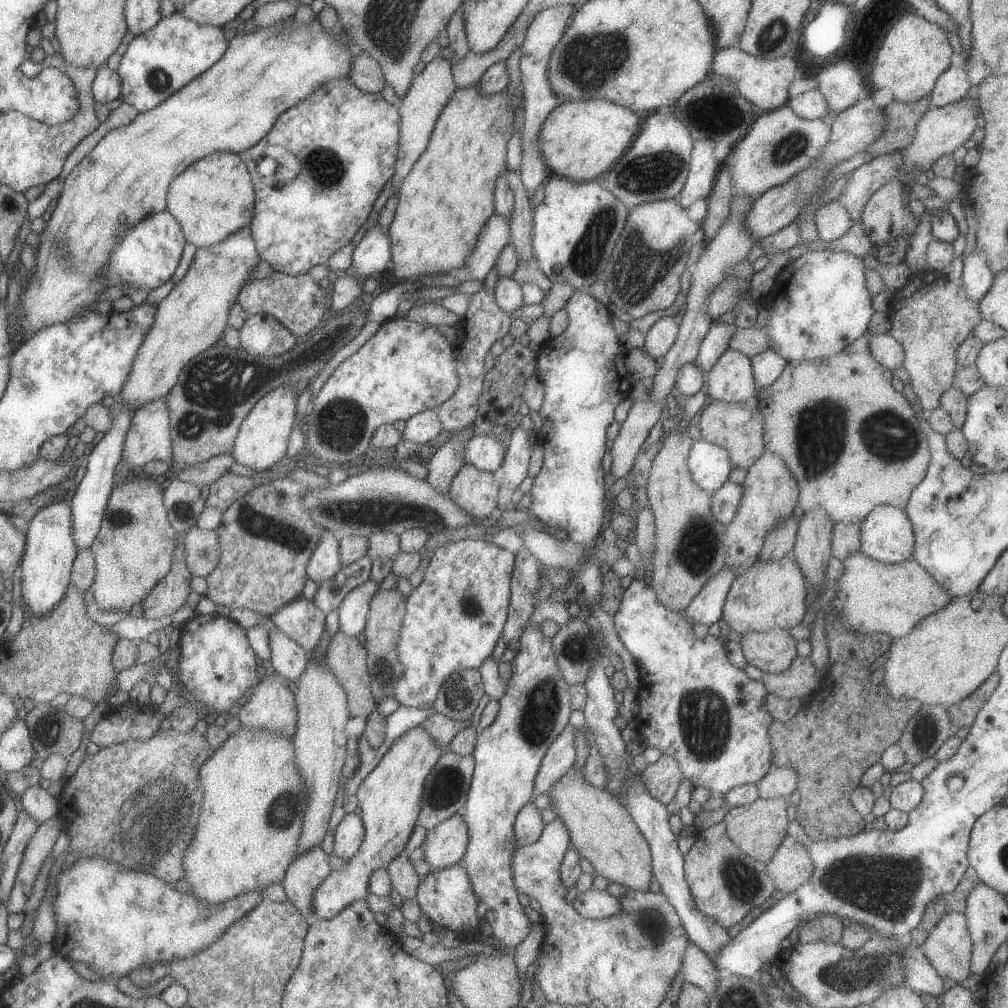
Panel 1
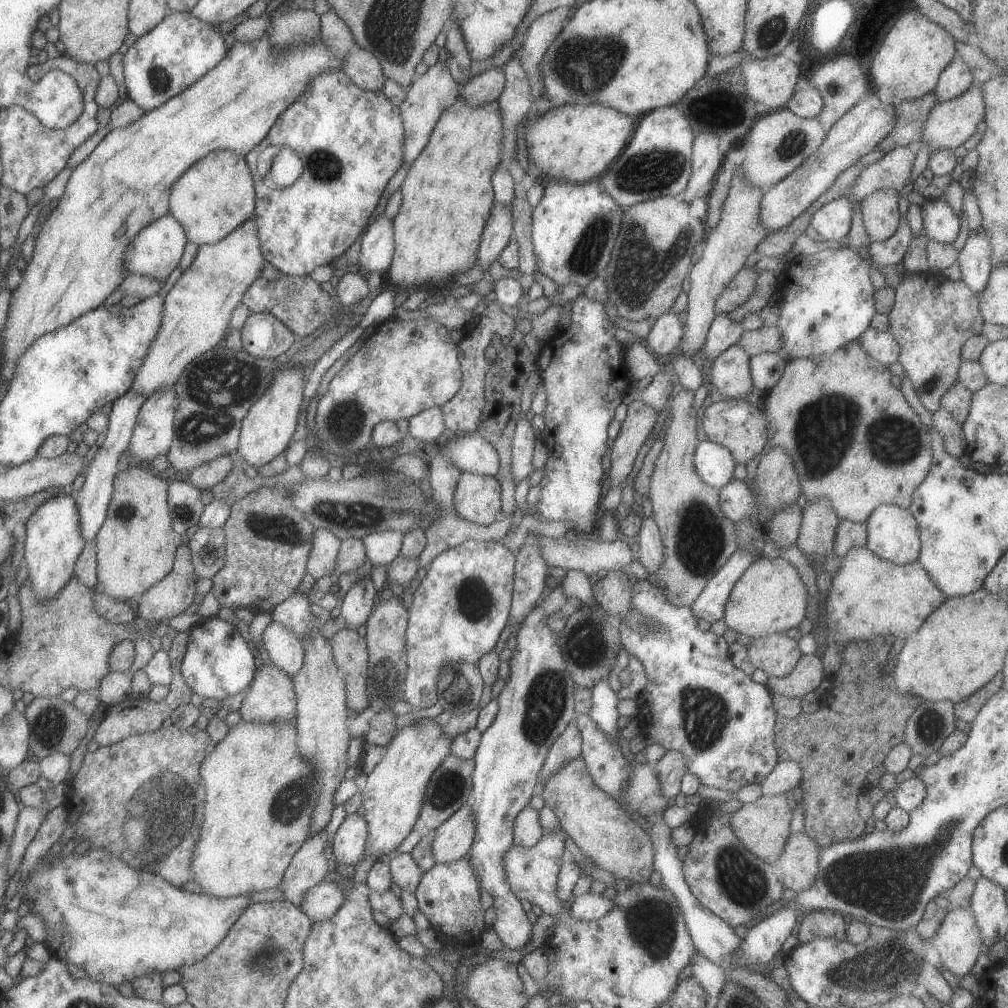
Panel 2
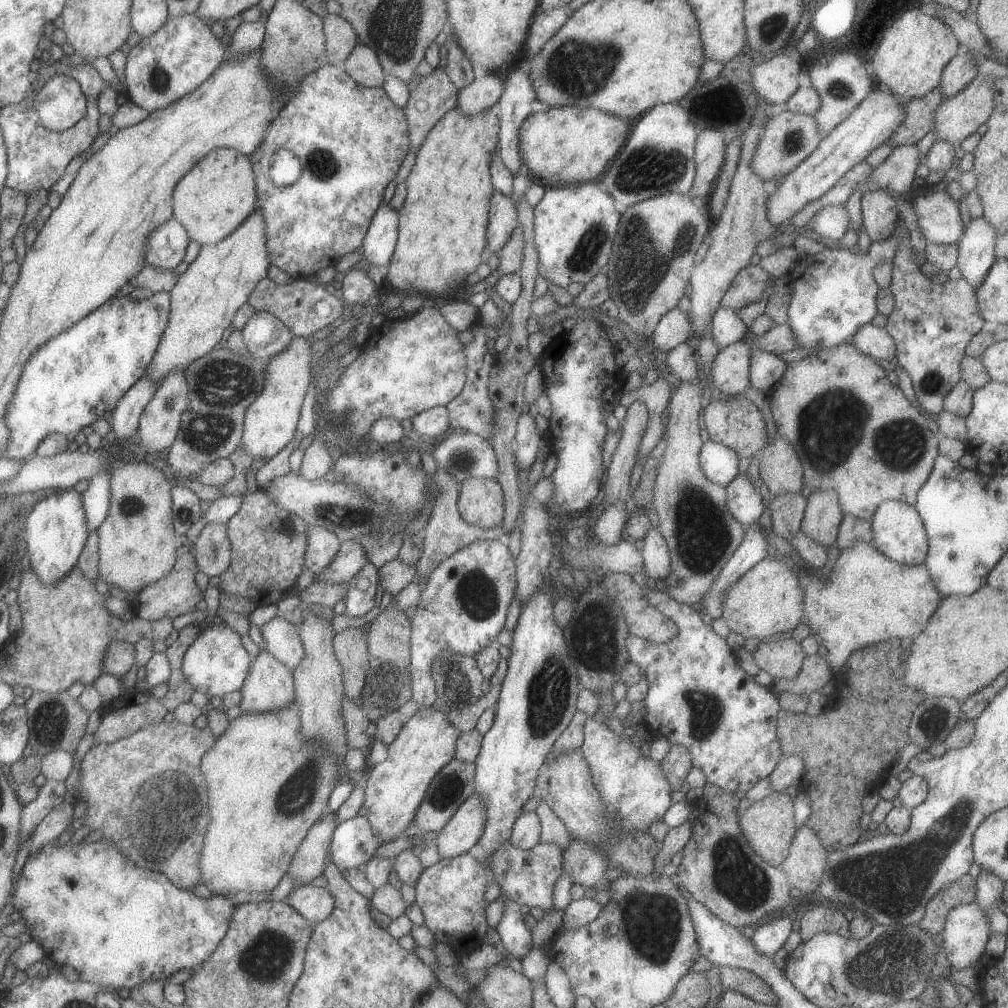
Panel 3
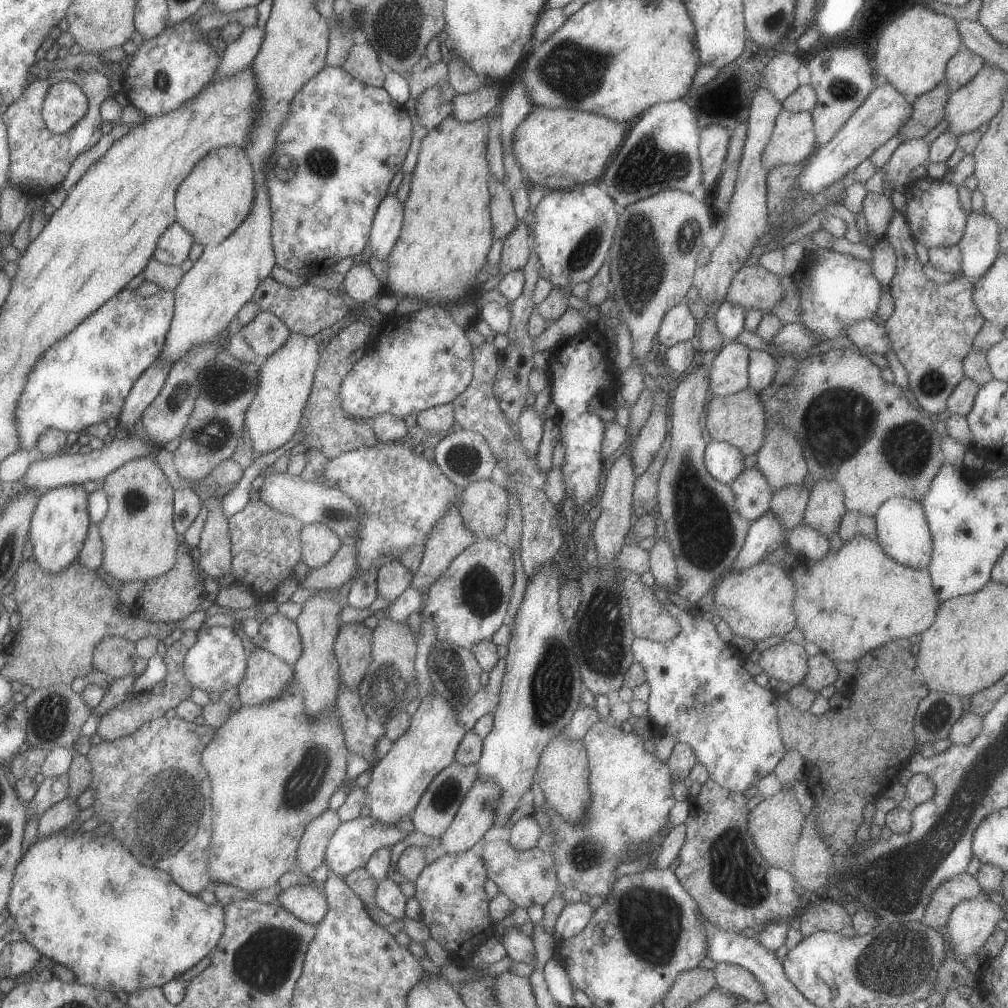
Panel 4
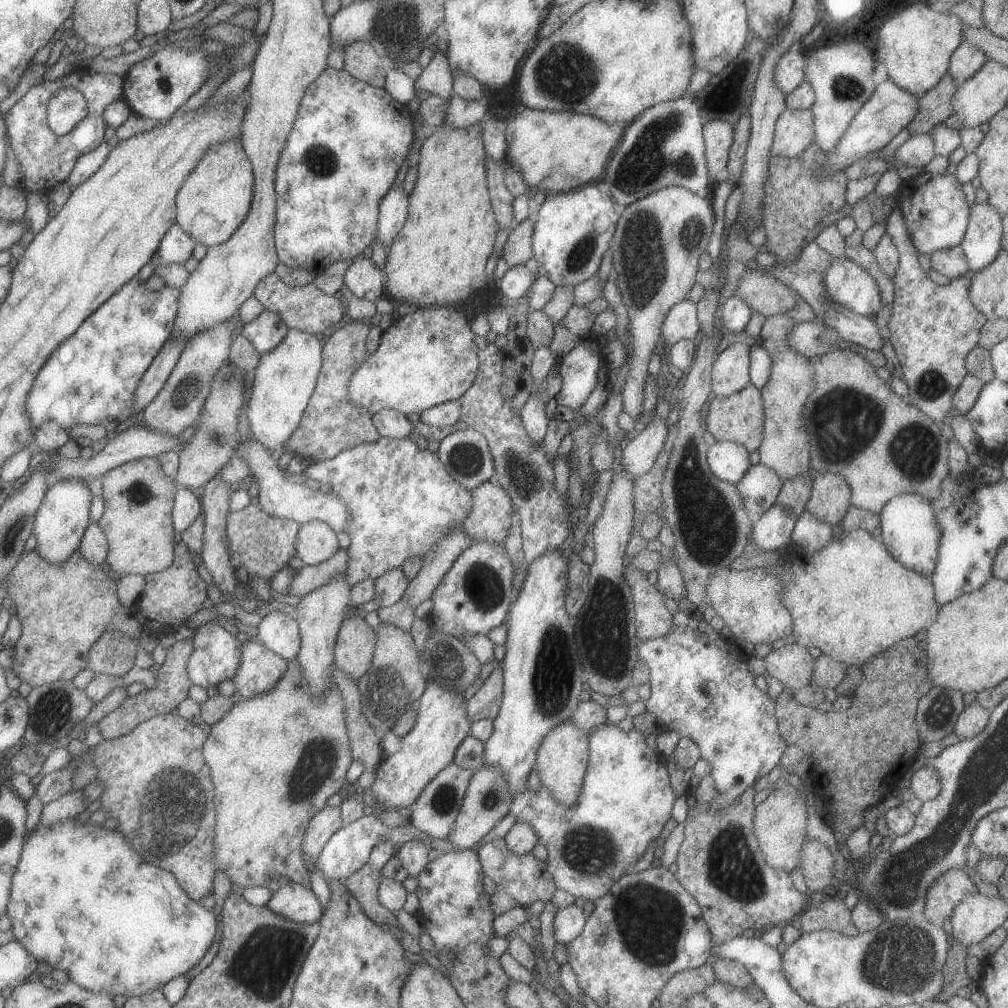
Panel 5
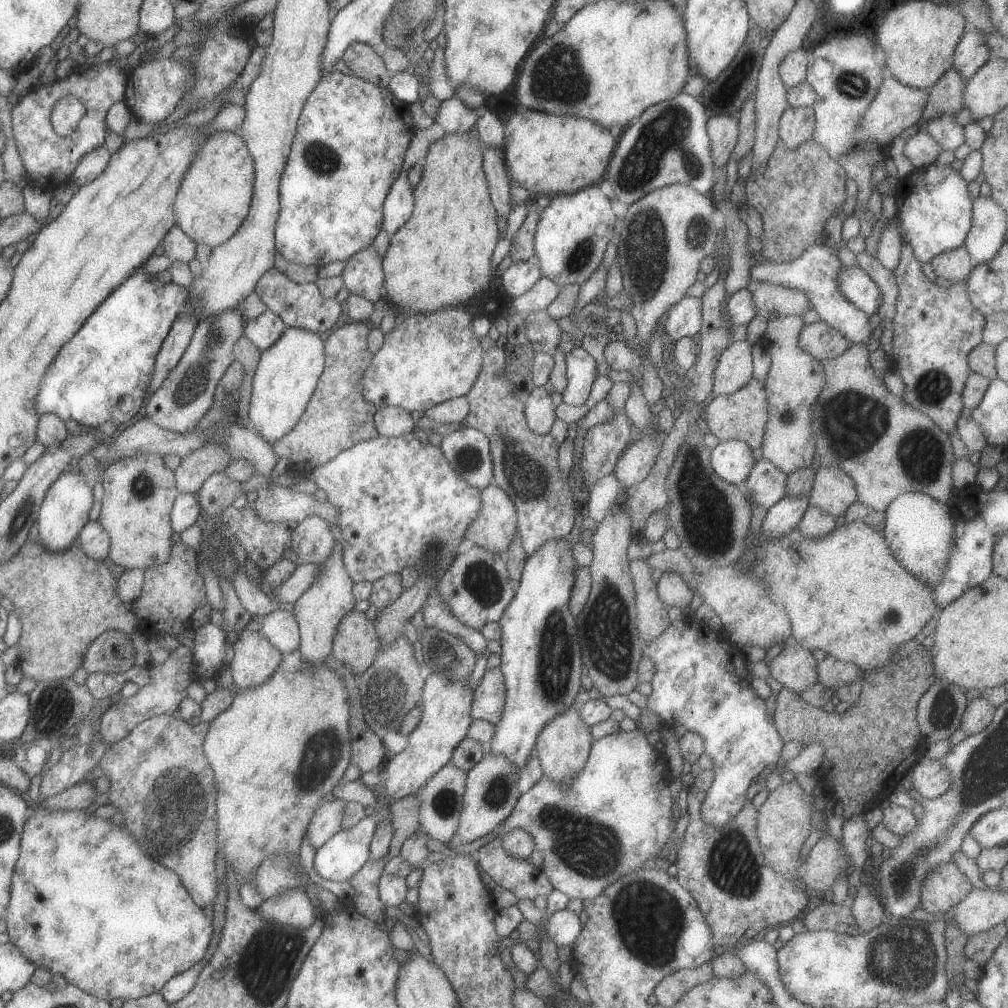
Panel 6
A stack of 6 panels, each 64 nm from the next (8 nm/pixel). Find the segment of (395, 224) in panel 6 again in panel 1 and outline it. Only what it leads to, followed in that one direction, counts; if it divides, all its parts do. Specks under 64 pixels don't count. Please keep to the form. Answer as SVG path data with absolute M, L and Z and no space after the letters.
M381 225L372 227L353 251L351 274L362 281L374 275L382 275L392 258L391 238Z

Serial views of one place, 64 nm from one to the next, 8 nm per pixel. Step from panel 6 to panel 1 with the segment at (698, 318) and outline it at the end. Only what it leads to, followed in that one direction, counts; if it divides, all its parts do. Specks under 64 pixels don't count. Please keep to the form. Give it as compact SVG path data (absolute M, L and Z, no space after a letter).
M664 316L656 321L645 334L643 349L661 361L665 354L672 348L679 331L679 317Z

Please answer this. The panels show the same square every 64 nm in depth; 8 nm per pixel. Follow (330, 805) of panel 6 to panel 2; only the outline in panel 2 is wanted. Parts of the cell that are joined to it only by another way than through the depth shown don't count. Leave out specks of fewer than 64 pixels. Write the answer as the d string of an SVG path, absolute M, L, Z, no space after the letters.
M322 829L310 835L296 851L283 876L281 889L284 899L298 907L308 889L324 882L329 872L325 851L328 844L326 829Z

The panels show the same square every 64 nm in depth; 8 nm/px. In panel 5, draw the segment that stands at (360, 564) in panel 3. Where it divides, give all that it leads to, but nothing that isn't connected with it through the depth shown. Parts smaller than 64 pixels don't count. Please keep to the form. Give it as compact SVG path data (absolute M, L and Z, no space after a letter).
M339 548L337 553L323 563L317 565L304 565L297 571L288 593L303 597L312 589L329 581L334 575L340 573L345 576L347 569L347 550Z

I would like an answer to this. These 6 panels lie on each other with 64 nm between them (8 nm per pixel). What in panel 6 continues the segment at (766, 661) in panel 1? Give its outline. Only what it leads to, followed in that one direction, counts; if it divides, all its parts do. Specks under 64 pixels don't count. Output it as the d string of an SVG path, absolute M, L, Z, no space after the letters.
M794 644L786 645L768 666L783 687L801 694L819 682L817 661L810 649Z

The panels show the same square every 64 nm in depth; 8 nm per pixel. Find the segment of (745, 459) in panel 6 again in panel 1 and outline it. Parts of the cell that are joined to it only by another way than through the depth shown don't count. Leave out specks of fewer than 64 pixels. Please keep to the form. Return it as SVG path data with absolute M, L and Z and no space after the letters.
M704 438L694 440L687 461L693 480L707 493L713 493L728 481L733 469L728 451Z

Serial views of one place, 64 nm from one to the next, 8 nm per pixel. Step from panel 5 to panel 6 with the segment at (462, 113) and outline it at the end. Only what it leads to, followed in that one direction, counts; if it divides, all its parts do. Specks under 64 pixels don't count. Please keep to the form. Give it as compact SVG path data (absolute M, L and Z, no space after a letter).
M452 97L442 102L435 122L442 126L446 135L464 134L475 127L478 117L477 111L468 108L462 99Z

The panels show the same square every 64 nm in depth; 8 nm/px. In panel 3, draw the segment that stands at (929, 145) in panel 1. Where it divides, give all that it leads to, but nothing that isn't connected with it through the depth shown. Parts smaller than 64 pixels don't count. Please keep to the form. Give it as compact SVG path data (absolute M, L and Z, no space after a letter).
M980 73L964 90L946 98L936 111L933 126L938 131L936 140L942 139L958 145L987 122L995 107L995 92L993 91L995 80Z

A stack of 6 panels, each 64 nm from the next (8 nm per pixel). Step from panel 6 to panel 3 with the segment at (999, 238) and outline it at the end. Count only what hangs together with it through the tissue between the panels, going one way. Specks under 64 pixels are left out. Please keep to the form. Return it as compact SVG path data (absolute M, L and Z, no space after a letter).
M980 216L970 219L968 226L965 226L965 233L960 242L958 242L959 259L958 268L961 270L963 277L974 287L977 286L985 279L986 274L996 260L996 242L997 232L995 226L992 226L986 217Z

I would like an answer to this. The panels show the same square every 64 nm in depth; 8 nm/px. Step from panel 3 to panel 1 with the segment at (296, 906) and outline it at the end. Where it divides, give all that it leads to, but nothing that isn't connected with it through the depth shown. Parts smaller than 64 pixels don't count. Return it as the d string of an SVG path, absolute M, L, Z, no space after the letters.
M422 725L415 726L407 733L401 734L392 746L379 759L376 767L366 776L359 786L358 804L362 809L362 820L365 830L365 837L360 850L347 863L342 870L332 870L330 874L320 883L313 894L312 906L314 918L331 919L334 918L343 908L352 904L355 900L365 899L368 894L368 883L370 875L377 869L387 867L394 858L405 852L405 846L419 822L421 802L425 789L425 782L432 767L437 760L446 752L443 746L435 740Z

